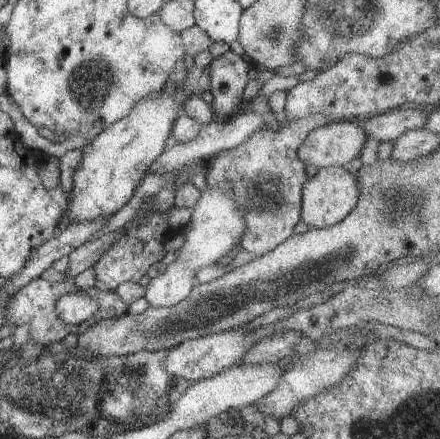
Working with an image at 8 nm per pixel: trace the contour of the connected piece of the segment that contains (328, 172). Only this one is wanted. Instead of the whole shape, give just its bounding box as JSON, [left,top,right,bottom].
[301,166,359,229]

